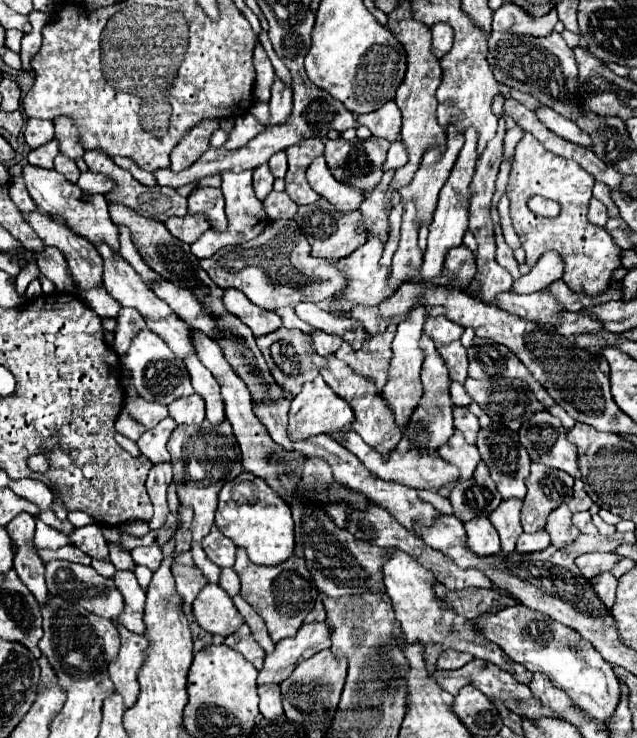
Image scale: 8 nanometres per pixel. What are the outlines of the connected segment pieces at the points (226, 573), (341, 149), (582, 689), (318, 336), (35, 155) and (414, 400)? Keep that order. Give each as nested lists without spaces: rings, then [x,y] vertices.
[[[223,569],[221,571],[221,579],[219,579],[219,585],[233,597],[239,593],[239,577],[233,569]]]
[[[343,137],[325,143],[323,157],[335,179],[361,187],[363,191],[373,191],[383,177],[383,163],[391,143],[385,139],[367,141],[345,141]]]
[[[521,603],[505,607],[495,615],[481,615],[473,623],[475,629],[481,631],[485,639],[499,645],[511,661],[525,665],[533,673],[545,673],[555,687],[567,691],[579,709],[599,721],[609,721],[609,715],[615,711],[619,699],[619,679],[615,677],[611,665],[599,655],[599,651],[575,629],[557,623]]]
[[[317,331],[315,335],[313,335],[313,347],[315,347],[315,351],[319,353],[319,355],[323,355],[323,357],[327,357],[327,355],[331,355],[331,353],[335,353],[339,347],[341,347],[341,337],[337,337],[337,335],[329,335],[329,333],[323,333],[323,331]]]
[[[53,139],[47,145],[41,145],[37,149],[31,149],[29,163],[31,165],[37,165],[37,167],[51,169],[53,167],[53,159],[57,157],[57,153],[59,153],[59,143],[57,143],[57,139]]]
[[[417,305],[409,317],[399,323],[397,327],[397,335],[393,339],[393,357],[391,357],[391,367],[389,367],[389,379],[387,379],[387,385],[383,387],[383,397],[385,397],[385,403],[387,407],[393,411],[395,415],[395,423],[405,429],[409,419],[411,419],[411,413],[415,411],[419,399],[421,399],[421,393],[423,393],[423,387],[421,387],[421,381],[419,381],[419,371],[421,371],[421,363],[423,363],[423,351],[419,349],[419,337],[423,333],[423,323],[427,319],[427,307],[421,307]]]

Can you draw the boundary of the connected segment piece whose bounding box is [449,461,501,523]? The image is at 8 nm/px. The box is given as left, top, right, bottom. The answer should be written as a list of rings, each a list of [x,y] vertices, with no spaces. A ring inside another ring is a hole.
[[[481,461],[471,479],[459,481],[457,487],[453,487],[449,501],[453,503],[457,517],[465,523],[477,515],[491,515],[501,503],[501,493],[489,477],[487,465]]]

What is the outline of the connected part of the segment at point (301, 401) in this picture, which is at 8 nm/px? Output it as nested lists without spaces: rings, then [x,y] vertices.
[[[319,375],[315,381],[305,383],[303,391],[291,401],[287,433],[289,433],[289,439],[303,441],[303,439],[309,439],[309,437],[321,435],[321,433],[323,435],[333,435],[335,431],[341,431],[349,423],[353,423],[353,411],[351,411],[351,407],[345,403],[345,399],[337,397],[333,393],[333,389]]]

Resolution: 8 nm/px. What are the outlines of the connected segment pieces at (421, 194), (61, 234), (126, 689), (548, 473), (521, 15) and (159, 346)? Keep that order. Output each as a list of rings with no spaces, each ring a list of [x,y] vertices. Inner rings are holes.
[[[450,125],[447,130],[445,151],[439,151],[437,147],[433,147],[433,151],[427,151],[411,185],[399,191],[405,203],[407,201],[415,203],[417,227],[429,225],[433,221],[433,211],[437,207],[439,191],[445,185],[464,142],[464,135],[457,133],[455,127]]]
[[[41,209],[23,213],[23,217],[45,245],[57,247],[63,253],[69,269],[73,271],[73,277],[77,279],[77,283],[83,291],[101,285],[103,259],[97,253],[97,249],[93,247],[93,243],[79,237],[65,223],[53,219],[51,215],[43,213]]]
[[[117,625],[121,635],[121,649],[115,663],[109,665],[109,677],[115,685],[115,691],[123,695],[125,709],[133,707],[139,697],[139,683],[137,683],[137,671],[143,665],[145,659],[145,647],[147,639],[143,635],[135,635],[127,631],[125,627]]]
[[[531,463],[525,485],[527,497],[523,501],[521,523],[527,533],[545,527],[549,511],[557,509],[561,503],[569,503],[573,495],[573,477],[541,463]]]
[[[509,1],[493,13],[493,31],[505,31],[505,33],[509,31],[517,35],[525,33],[525,35],[541,37],[541,35],[549,35],[549,31],[553,31],[557,21],[559,19],[557,19],[555,9],[543,17],[533,17]]]
[[[143,329],[131,343],[129,355],[123,359],[125,367],[131,371],[131,383],[137,387],[139,395],[147,401],[157,401],[161,405],[169,405],[175,399],[193,395],[189,371],[181,359],[173,355],[173,351],[167,347],[167,343],[155,335],[149,329]]]

